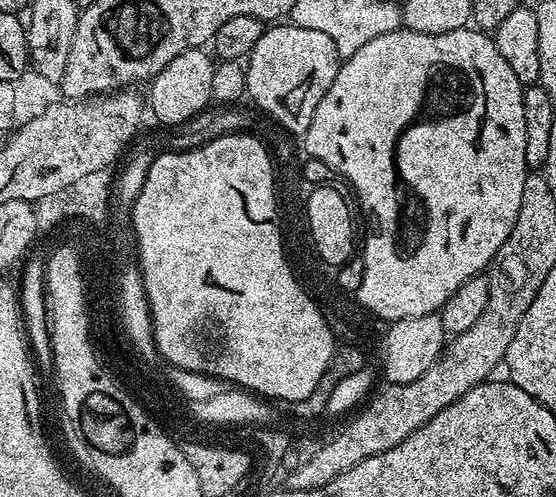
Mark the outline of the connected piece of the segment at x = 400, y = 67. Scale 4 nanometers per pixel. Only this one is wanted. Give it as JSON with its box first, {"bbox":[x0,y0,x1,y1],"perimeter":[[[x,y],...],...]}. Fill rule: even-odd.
{"bbox":[302,26,530,322],"perimeter":[[[472,26],[450,30],[446,34],[422,34],[421,32],[411,32],[410,29],[401,27],[390,34],[382,34],[378,38],[374,38],[374,42],[366,42],[366,46],[362,46],[362,50],[358,50],[358,54],[347,57],[341,63],[330,90],[326,90],[322,102],[318,102],[318,110],[314,110],[314,118],[310,122],[308,129],[302,134],[302,140],[304,140],[305,150],[314,156],[312,158],[315,163],[326,166],[335,164],[336,168],[342,170],[343,179],[352,183],[352,188],[356,191],[356,196],[360,199],[361,206],[372,215],[372,229],[369,230],[368,237],[364,240],[364,263],[362,263],[362,269],[365,272],[363,275],[365,280],[361,295],[364,303],[370,305],[369,310],[375,316],[379,316],[381,320],[391,322],[402,318],[418,318],[422,314],[430,314],[431,312],[439,313],[440,307],[450,298],[450,294],[454,294],[454,290],[458,290],[458,286],[462,286],[462,282],[481,275],[491,265],[493,258],[496,257],[498,250],[502,246],[502,242],[506,242],[506,238],[510,238],[510,230],[514,230],[514,222],[518,222],[518,210],[522,206],[522,190],[526,186],[526,178],[530,171],[526,162],[526,110],[522,110],[524,89],[525,85],[520,84],[518,78],[514,78],[514,70],[510,70],[510,66],[506,66],[506,58],[502,58],[502,54],[498,54],[498,46],[495,39],[489,33],[481,32]]]}

